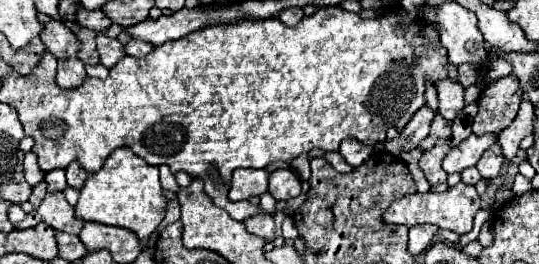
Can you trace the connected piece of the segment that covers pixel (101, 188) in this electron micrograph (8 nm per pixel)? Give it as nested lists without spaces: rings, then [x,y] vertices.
[[[117,148],[103,164],[103,168],[91,174],[79,194],[75,216],[83,222],[97,222],[127,228],[137,234],[141,248],[147,248],[151,234],[163,222],[167,210],[167,198],[159,184],[159,168],[149,166],[143,158],[135,156],[129,148]]]

